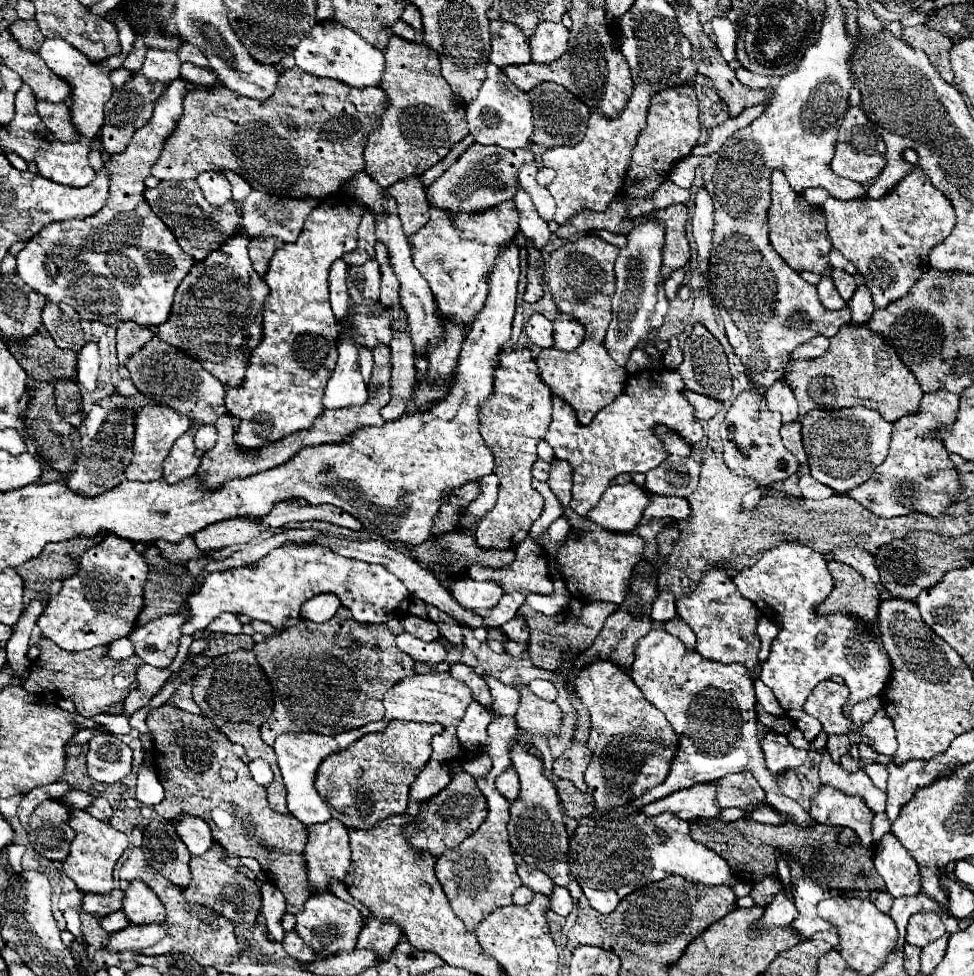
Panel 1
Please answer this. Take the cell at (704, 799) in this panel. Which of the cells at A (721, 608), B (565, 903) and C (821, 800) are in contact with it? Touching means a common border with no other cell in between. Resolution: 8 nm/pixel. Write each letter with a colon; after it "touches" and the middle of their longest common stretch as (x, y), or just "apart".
A: apart
B: apart
C: apart

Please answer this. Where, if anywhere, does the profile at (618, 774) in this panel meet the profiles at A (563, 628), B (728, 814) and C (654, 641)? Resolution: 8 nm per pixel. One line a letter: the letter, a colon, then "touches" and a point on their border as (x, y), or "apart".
A: touches (559, 663)
B: apart
C: touches (670, 726)

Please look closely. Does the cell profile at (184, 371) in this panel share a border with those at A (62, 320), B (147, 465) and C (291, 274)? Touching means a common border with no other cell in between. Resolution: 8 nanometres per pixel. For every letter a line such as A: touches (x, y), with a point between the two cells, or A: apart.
A: apart
B: touches (175, 411)
C: touches (224, 399)

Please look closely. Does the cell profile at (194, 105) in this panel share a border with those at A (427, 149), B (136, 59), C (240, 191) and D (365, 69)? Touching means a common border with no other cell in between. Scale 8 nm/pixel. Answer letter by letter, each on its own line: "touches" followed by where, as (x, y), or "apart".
A: touches (376, 127)
B: apart
C: touches (240, 176)
D: touches (334, 79)

